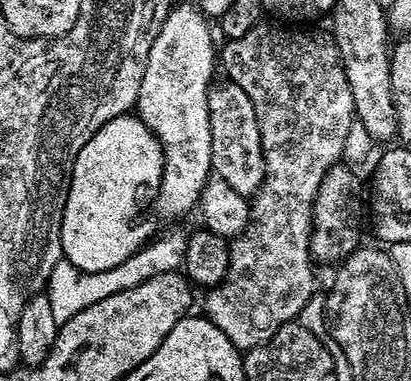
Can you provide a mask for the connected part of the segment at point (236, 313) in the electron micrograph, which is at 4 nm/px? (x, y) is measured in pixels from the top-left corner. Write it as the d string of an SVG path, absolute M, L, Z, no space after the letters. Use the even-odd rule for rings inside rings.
M262 23L251 27L251 31L247 31L247 35L243 35L243 39L226 40L224 42L225 46L222 49L220 46L219 49L220 64L221 61L225 64L226 74L224 76L228 80L234 81L239 87L243 87L243 91L247 91L247 99L251 99L251 103L255 107L255 119L259 123L259 135L261 136L261 146L263 147L263 159L265 160L265 178L263 179L261 188L257 190L255 196L252 198L249 210L249 225L241 234L232 238L229 247L227 275L218 285L213 286L212 289L204 294L204 316L208 317L211 323L215 323L215 327L219 327L219 331L223 331L223 335L227 335L227 339L231 339L231 343L236 349L242 351L248 351L254 349L256 345L262 345L264 341L269 341L277 334L279 327L283 327L288 321L298 320L304 305L315 292L315 286L313 286L313 268L315 268L315 262L313 254L309 251L309 240L313 234L313 204L315 203L315 195L319 191L319 187L323 183L327 171L342 160L345 144L347 143L347 131L351 131L351 123L355 120L351 87L347 83L347 75L343 71L343 63L341 62L341 56L337 50L337 44L332 32L312 33L309 29L284 29L284 24L275 24L279 25Z

